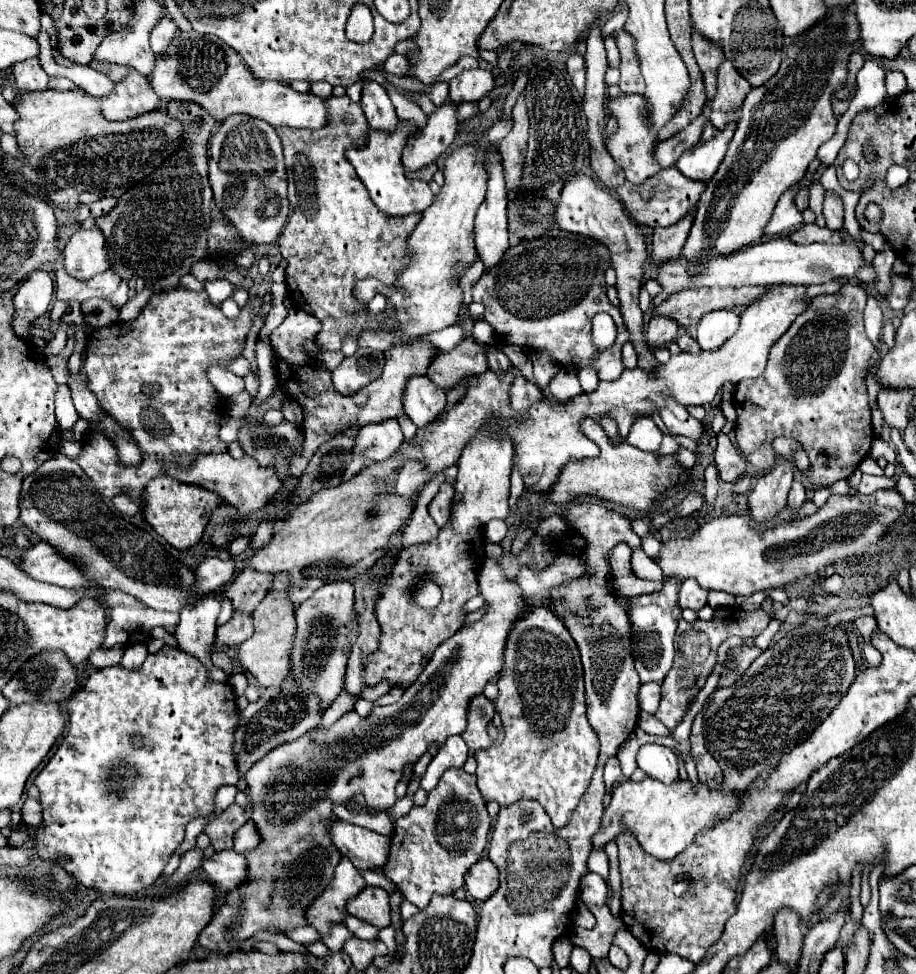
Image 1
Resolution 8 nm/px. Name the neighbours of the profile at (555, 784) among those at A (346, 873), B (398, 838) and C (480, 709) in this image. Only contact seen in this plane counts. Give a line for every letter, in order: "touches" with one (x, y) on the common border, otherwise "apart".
A: apart
B: touches (478, 789)
C: touches (482, 748)

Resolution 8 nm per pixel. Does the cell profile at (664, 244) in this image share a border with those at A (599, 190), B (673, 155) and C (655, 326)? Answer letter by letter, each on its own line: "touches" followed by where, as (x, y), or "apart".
A: touches (648, 249)
B: apart
C: apart

